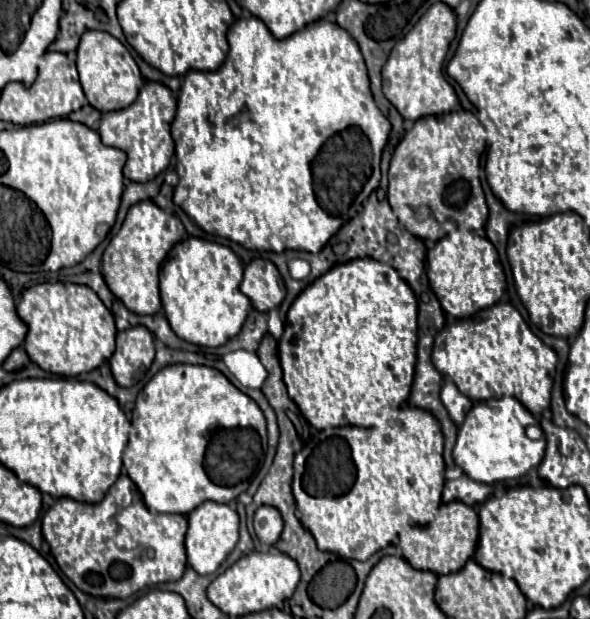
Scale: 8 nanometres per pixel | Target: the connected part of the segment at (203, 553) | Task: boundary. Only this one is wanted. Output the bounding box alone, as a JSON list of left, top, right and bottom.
[186,501,238,575]

